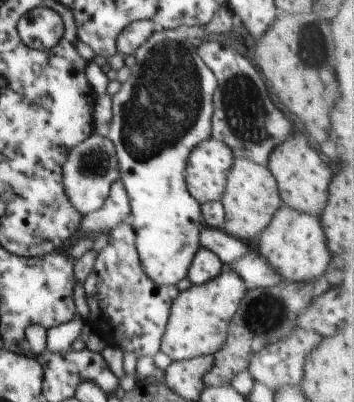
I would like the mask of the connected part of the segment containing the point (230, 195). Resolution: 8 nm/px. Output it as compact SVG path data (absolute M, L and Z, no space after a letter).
M248 158L233 159L233 166L227 174L227 186L220 201L225 210L224 231L247 242L258 238L283 204L277 181L268 167L261 166Z

